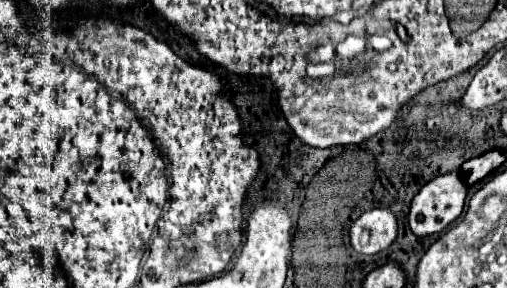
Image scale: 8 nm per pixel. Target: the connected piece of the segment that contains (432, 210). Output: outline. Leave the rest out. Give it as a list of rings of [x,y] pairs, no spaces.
[[[452,171],[452,173],[446,173],[446,175],[438,175],[432,181],[428,181],[420,189],[420,193],[412,199],[410,215],[408,215],[410,229],[418,237],[426,237],[426,235],[432,235],[432,233],[438,233],[442,229],[446,229],[454,219],[460,217],[460,213],[464,209],[466,191],[468,191],[468,187],[466,187],[466,181],[462,179],[460,171]]]

